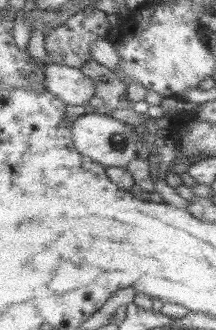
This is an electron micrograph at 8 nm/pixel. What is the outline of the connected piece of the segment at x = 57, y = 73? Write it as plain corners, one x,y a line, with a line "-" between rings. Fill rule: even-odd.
48,61
44,74
46,89
68,102
70,108
88,105
89,99
96,95
95,82
83,73
82,68

